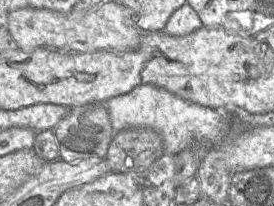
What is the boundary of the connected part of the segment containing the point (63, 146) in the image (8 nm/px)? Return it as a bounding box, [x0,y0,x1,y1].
[53,103,114,163]

